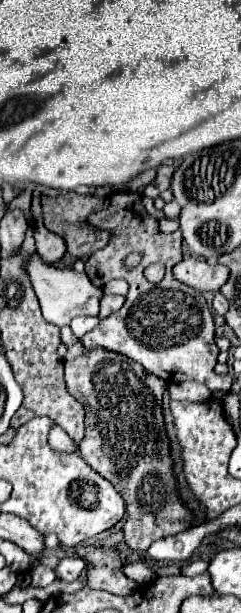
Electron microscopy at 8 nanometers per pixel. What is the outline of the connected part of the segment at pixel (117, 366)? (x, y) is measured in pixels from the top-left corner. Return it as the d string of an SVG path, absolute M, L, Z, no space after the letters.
M71 327L61 329L61 341L67 345L65 355L65 381L69 393L87 407L85 415L85 437L79 443L79 455L107 481L111 481L117 493L125 499L127 505L127 521L123 527L125 541L129 549L147 551L151 543L187 531L195 525L195 513L187 507L177 491L177 475L175 463L171 457L169 435L163 419L163 393L167 391L167 383L159 381L159 377L151 377L137 361L123 357L121 353L111 353L107 349L87 349L83 353L83 345L73 335Z

